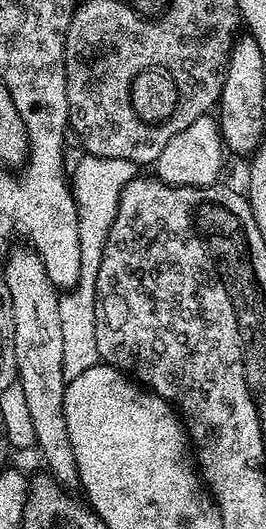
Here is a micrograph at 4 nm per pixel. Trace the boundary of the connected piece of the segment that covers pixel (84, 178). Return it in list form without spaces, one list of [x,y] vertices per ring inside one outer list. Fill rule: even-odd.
[[[85,153],[70,170],[70,185],[76,198],[78,212],[78,240],[80,241],[80,280],[67,292],[59,295],[60,319],[62,320],[62,360],[68,358],[68,372],[65,379],[82,376],[86,368],[94,368],[100,362],[98,344],[94,336],[96,323],[96,277],[104,246],[108,243],[108,229],[116,218],[120,193],[125,184],[137,177],[138,167],[134,162],[99,158]]]

